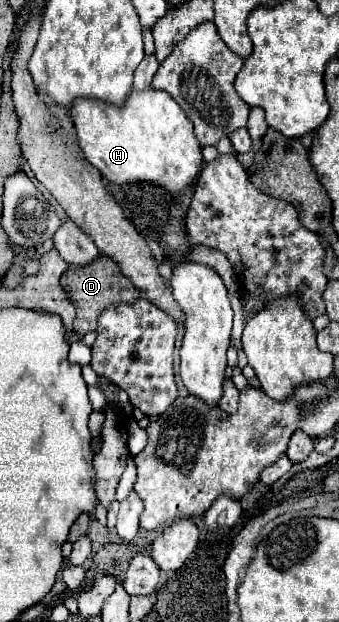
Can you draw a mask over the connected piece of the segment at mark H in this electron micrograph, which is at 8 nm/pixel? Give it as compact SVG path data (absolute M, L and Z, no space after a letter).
M132 90L122 106L114 106L110 102L102 102L98 98L76 98L72 102L72 120L76 124L78 142L84 150L90 164L94 164L110 182L114 184L126 184L126 182L154 182L158 186L164 186L172 194L184 190L196 174L202 170L202 154L200 144L194 136L192 122L186 118L182 108L174 102L174 98L168 92L162 90Z

